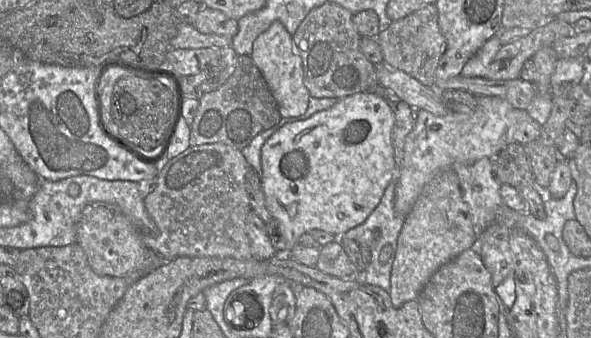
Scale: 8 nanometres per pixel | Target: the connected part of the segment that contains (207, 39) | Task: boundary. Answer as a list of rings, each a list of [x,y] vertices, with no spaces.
[[[178,23],[178,32],[170,42],[171,49],[224,48],[232,45],[233,37],[200,33],[193,25]]]

